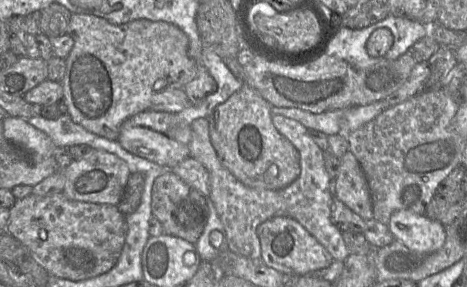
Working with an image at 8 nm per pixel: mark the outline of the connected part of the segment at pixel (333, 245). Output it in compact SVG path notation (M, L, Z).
M274 114L276 129L297 149L300 155L300 175L290 185L278 190L258 189L244 185L221 163L209 135L208 118L199 118L191 124L190 157L202 163L210 174L209 199L214 204L224 226L226 249L247 258L261 259L258 226L276 216L291 217L298 221L333 257L344 262L350 252L344 242L342 231L331 222L333 196L330 191L331 177L325 167L322 149L300 122L283 115Z

